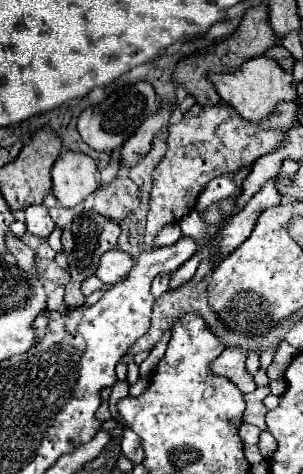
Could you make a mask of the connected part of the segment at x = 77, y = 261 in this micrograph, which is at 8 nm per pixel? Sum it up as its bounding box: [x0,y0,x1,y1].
[66,210,120,308]

